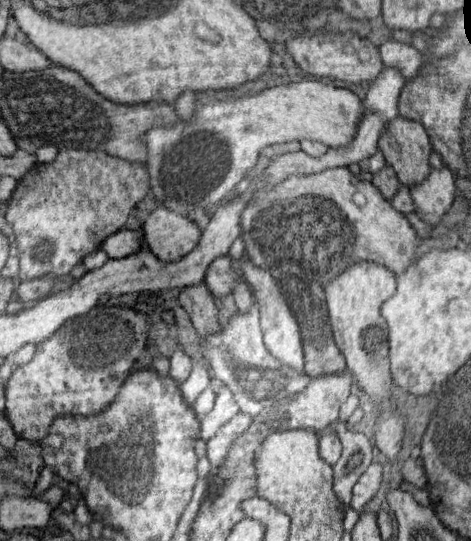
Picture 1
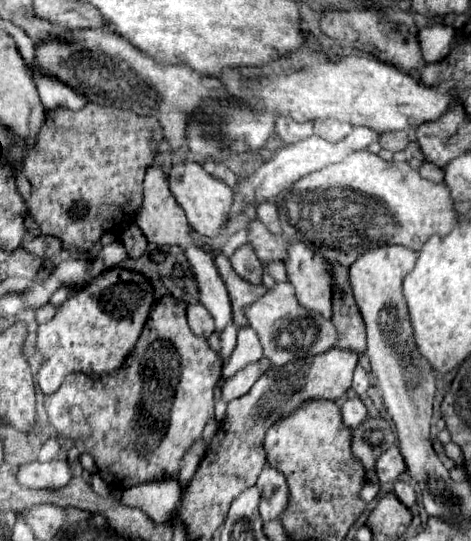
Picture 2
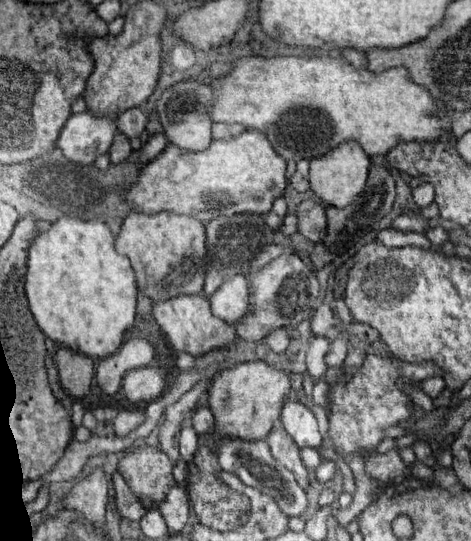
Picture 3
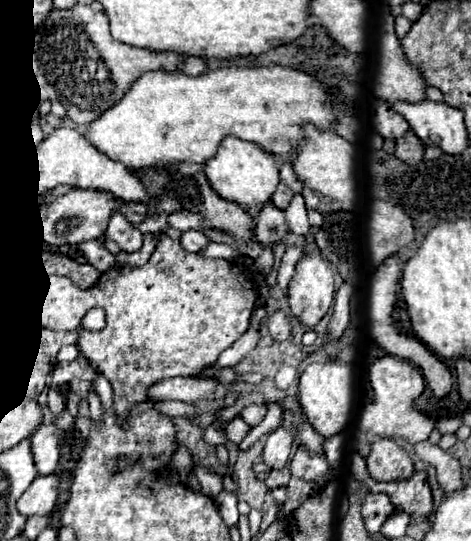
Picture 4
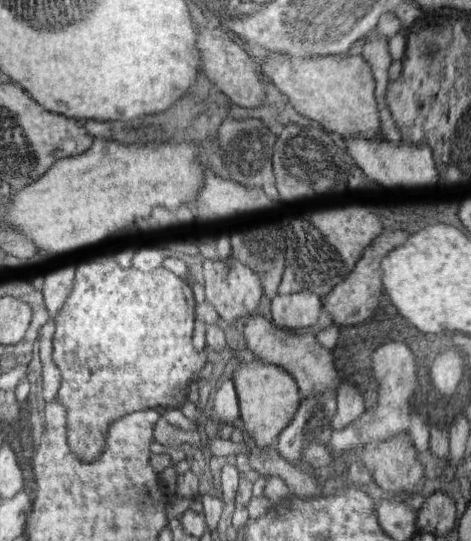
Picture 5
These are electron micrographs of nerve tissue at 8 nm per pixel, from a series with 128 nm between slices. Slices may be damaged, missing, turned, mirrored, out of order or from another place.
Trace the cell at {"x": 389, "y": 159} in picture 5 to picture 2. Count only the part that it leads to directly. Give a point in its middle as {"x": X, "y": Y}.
{"x": 466, "y": 177}

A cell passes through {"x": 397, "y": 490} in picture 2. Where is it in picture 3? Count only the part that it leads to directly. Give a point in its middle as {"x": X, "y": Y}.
{"x": 129, "y": 508}

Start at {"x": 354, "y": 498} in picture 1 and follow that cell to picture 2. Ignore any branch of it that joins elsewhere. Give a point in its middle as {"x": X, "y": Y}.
{"x": 390, "y": 464}

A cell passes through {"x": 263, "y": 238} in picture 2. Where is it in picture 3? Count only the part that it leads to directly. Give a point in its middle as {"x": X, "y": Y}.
{"x": 310, "y": 216}

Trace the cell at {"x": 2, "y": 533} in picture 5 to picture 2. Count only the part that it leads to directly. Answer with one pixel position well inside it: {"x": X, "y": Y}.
{"x": 46, "y": 521}

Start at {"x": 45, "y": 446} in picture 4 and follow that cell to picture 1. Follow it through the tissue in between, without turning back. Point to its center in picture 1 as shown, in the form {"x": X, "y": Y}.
{"x": 15, "y": 513}

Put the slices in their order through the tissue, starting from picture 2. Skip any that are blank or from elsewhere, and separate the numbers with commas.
2, 1, 3, 4, 5

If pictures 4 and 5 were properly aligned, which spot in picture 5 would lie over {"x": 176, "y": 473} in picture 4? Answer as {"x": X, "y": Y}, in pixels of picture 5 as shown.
{"x": 143, "y": 495}

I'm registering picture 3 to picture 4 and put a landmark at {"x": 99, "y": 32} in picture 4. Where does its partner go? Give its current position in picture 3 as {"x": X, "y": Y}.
{"x": 466, "y": 21}

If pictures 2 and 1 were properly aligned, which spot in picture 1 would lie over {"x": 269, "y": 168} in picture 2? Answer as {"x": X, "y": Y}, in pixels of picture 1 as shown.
{"x": 247, "y": 192}

